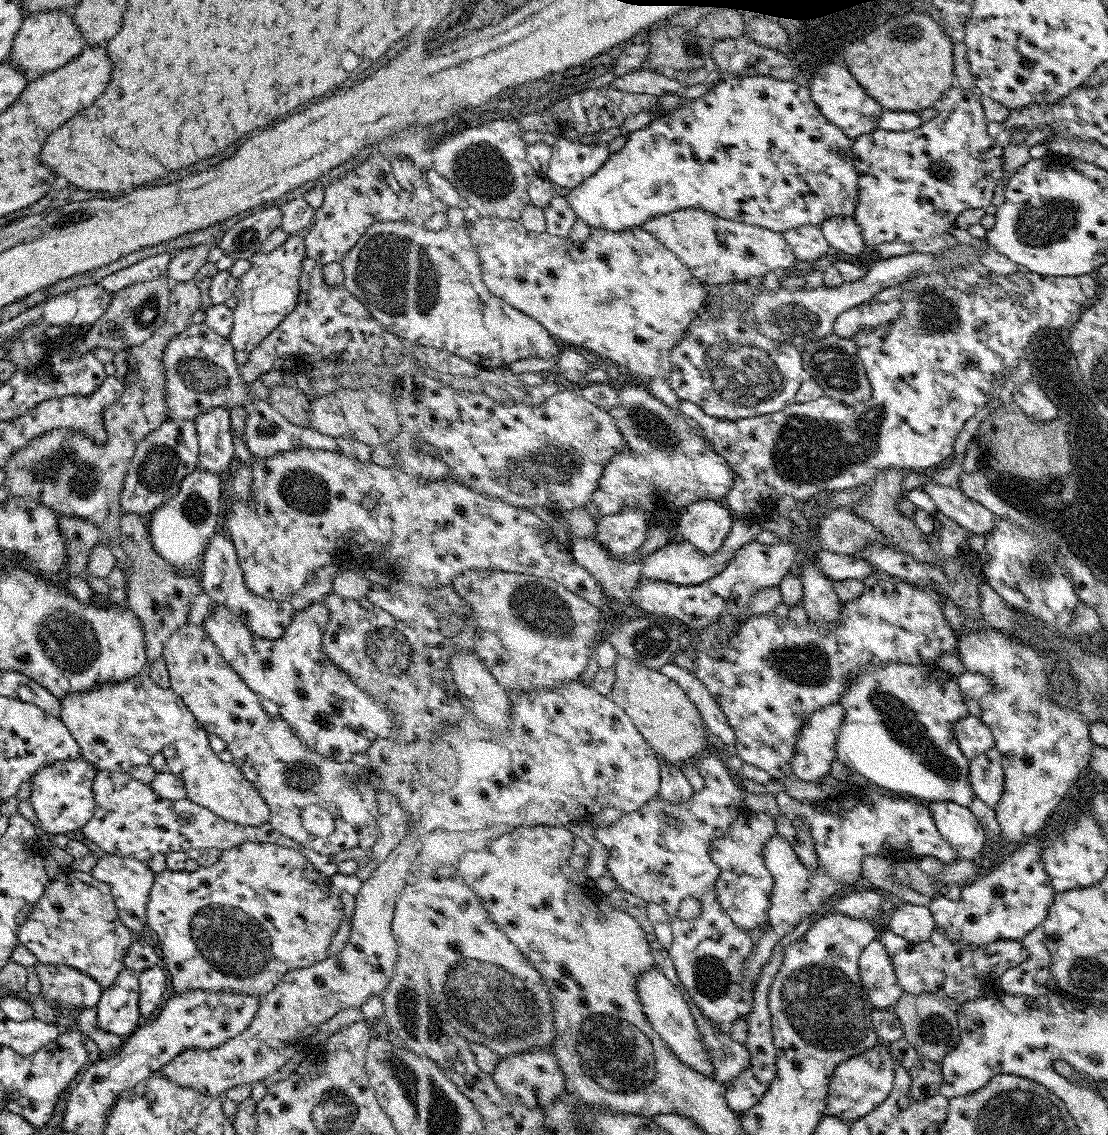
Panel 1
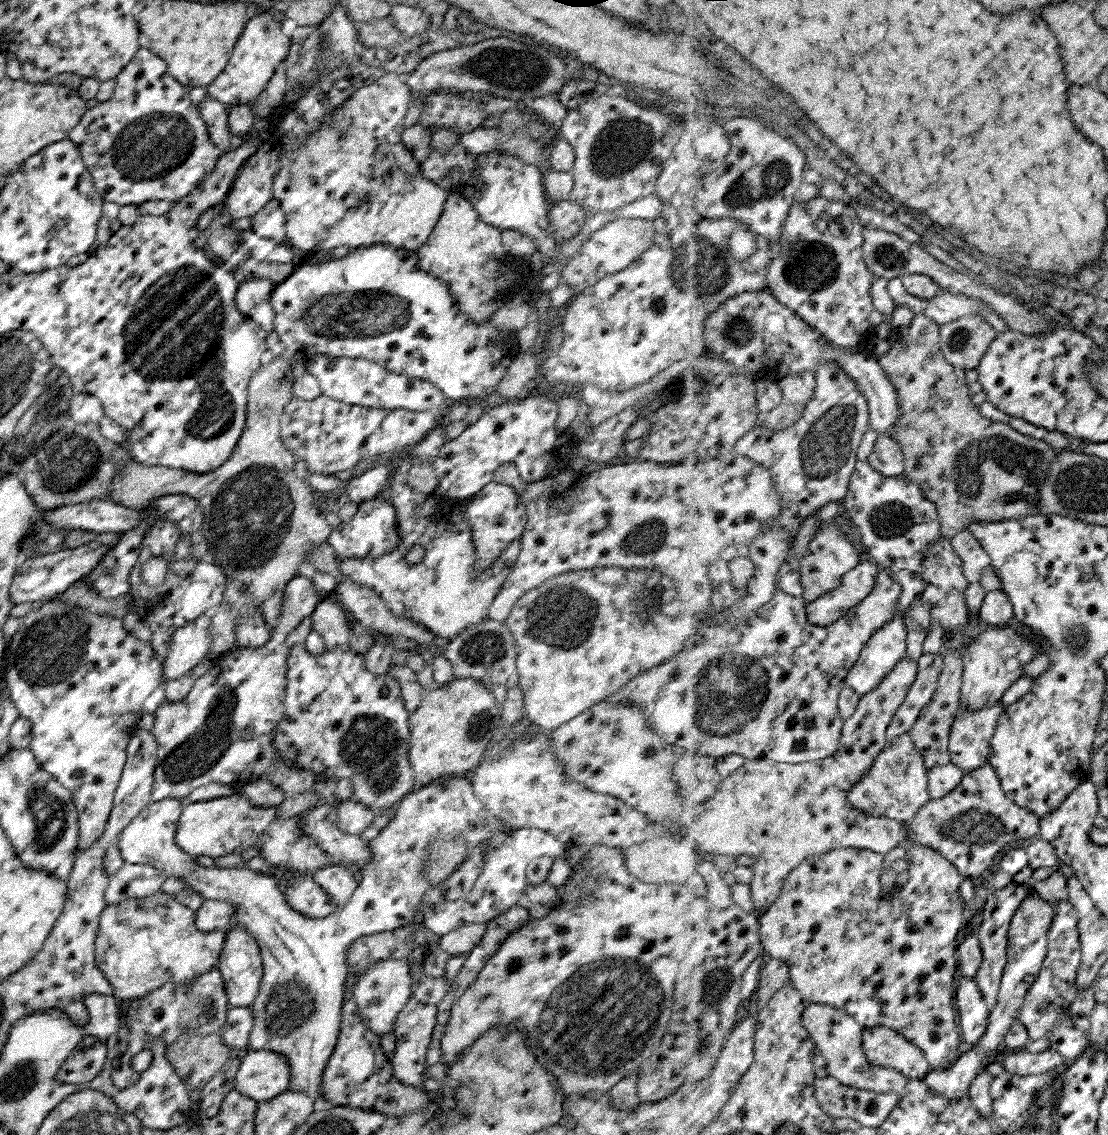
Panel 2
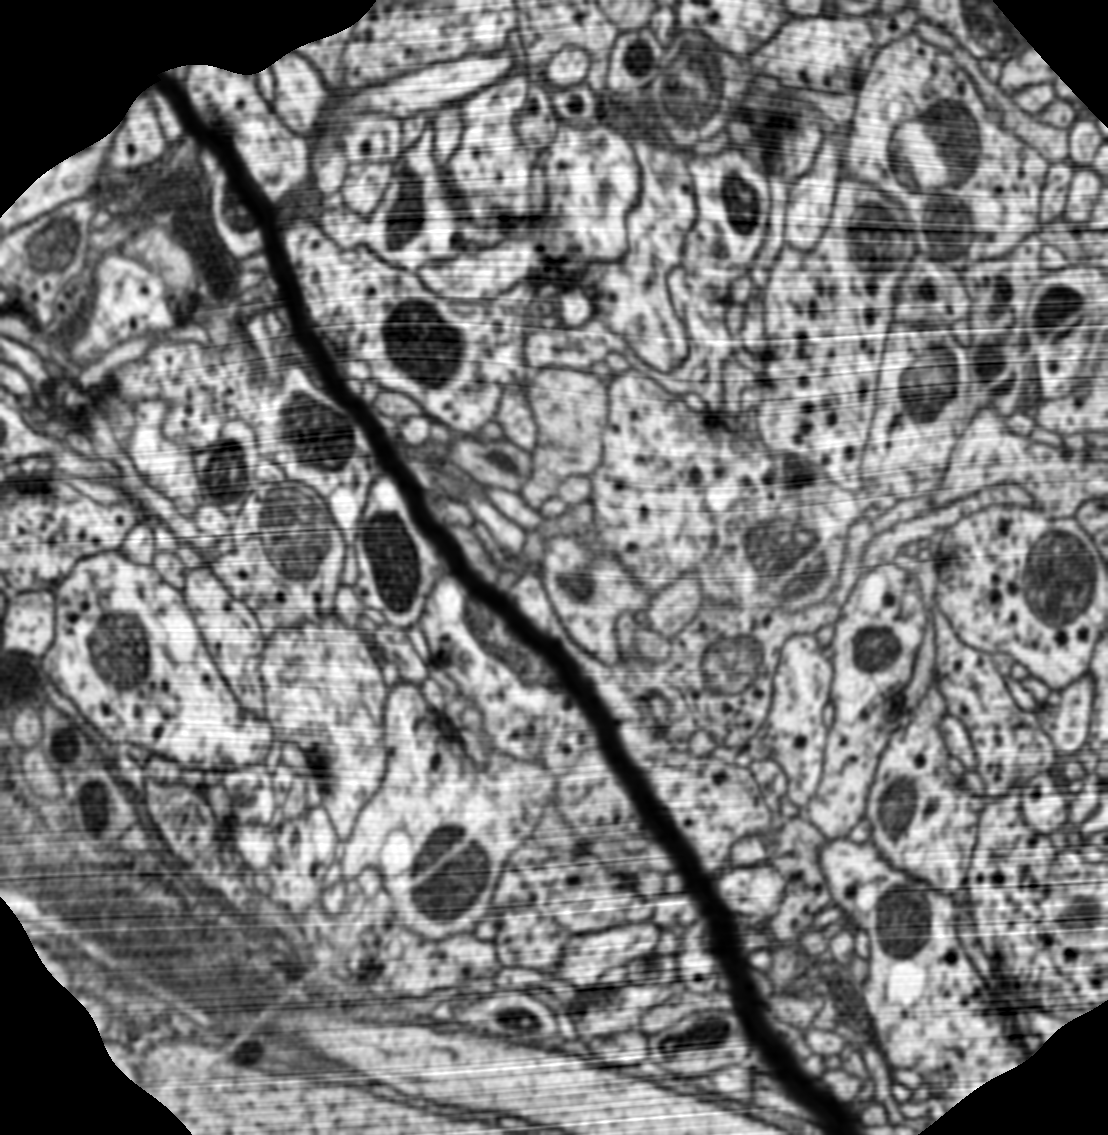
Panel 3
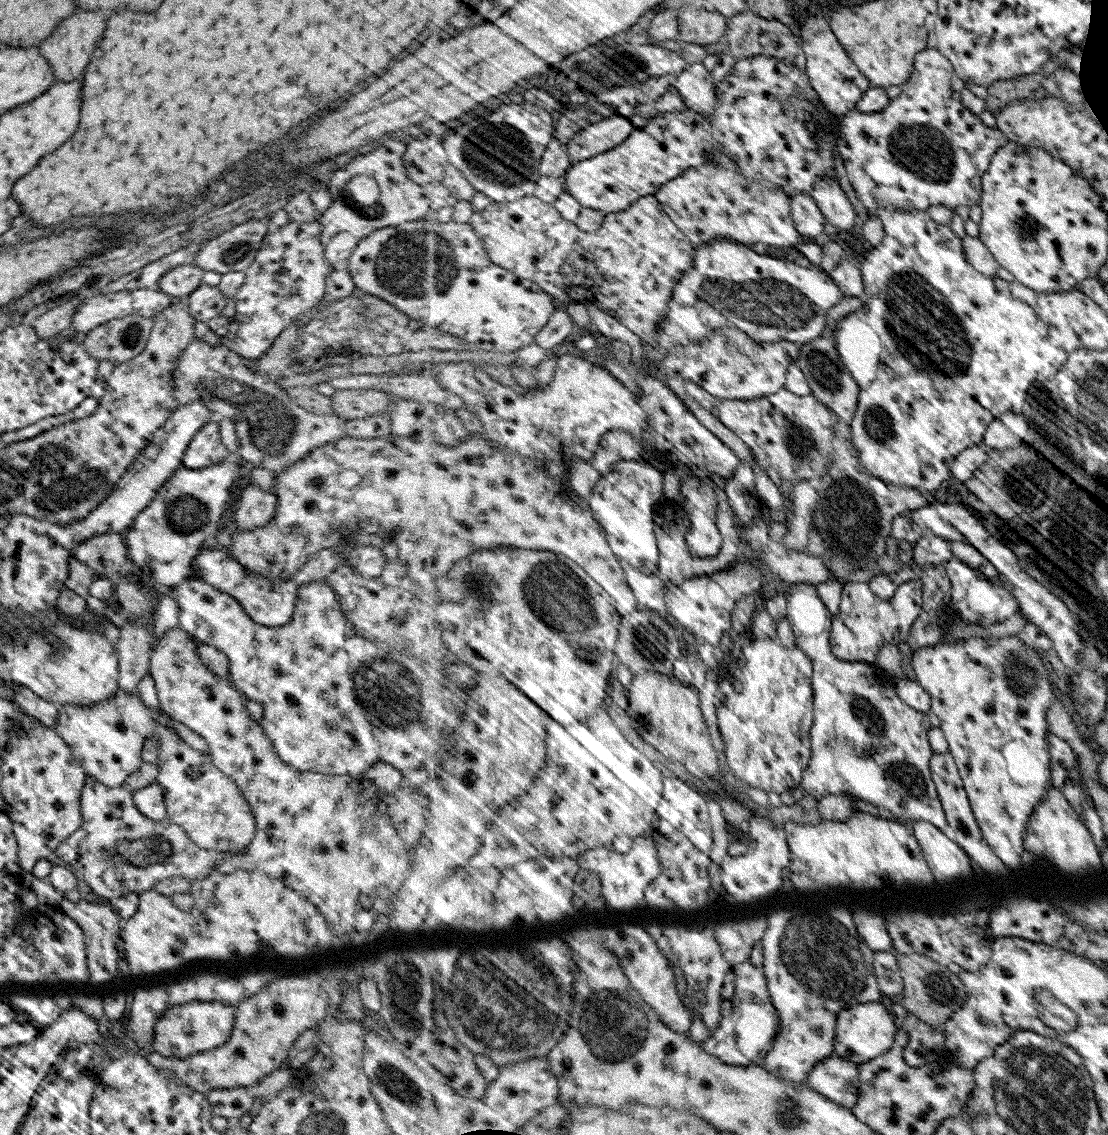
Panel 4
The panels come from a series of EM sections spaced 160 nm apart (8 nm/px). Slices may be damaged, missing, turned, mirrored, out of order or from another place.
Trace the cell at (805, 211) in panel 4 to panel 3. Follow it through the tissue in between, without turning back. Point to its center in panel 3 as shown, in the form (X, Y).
(168, 565)

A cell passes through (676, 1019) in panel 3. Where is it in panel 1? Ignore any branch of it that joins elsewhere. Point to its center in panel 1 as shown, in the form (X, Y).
(72, 473)

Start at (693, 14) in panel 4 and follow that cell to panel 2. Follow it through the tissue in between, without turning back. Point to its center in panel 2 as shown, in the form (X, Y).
(380, 32)

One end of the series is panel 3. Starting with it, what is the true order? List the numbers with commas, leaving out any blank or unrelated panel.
3, 1, 4, 2

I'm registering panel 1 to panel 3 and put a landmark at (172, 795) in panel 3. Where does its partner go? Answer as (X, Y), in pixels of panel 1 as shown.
(623, 108)

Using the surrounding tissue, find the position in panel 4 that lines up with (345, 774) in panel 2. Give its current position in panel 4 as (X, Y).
(766, 790)

